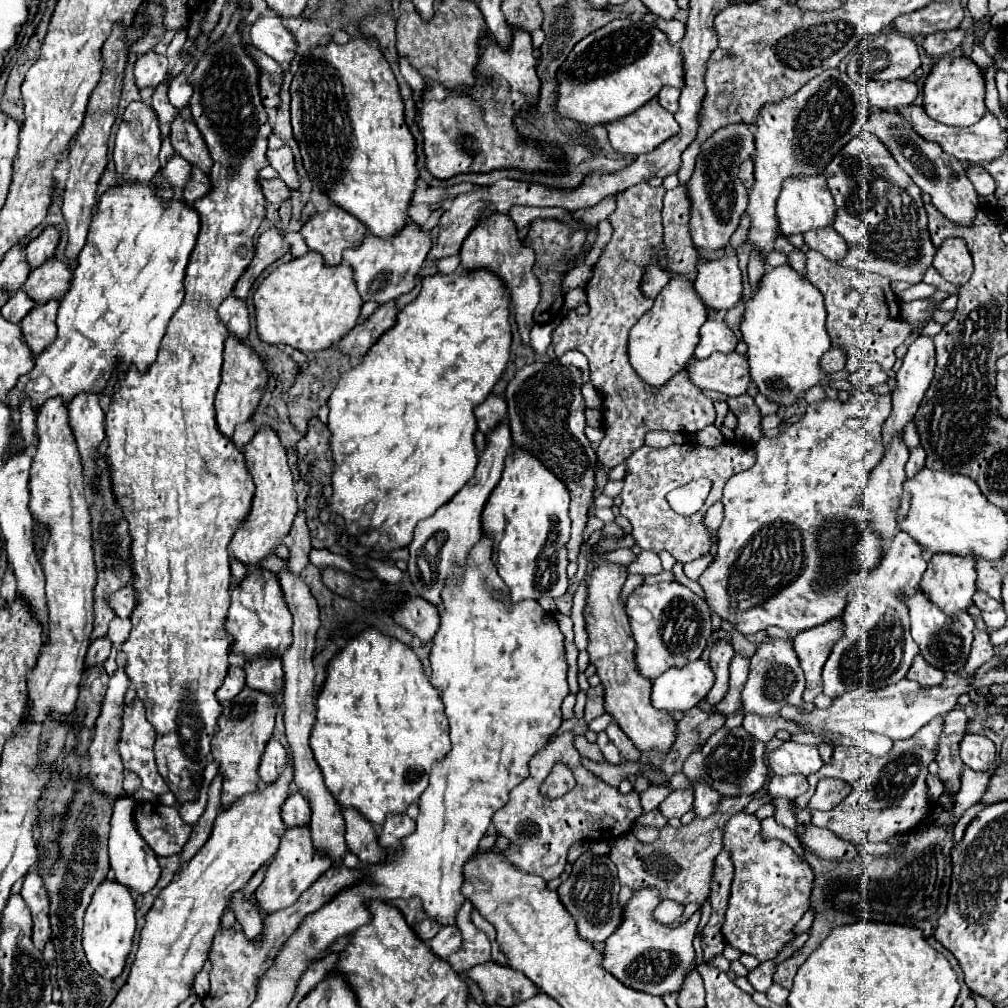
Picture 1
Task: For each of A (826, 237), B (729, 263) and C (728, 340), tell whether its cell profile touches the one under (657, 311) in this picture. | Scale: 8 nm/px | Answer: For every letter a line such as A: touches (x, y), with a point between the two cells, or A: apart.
A: apart
B: touches (701, 296)
C: touches (699, 338)

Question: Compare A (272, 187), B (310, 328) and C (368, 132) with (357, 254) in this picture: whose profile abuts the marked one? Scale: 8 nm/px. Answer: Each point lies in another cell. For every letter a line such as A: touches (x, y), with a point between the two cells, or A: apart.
A: apart
B: touches (354, 279)
C: touches (390, 235)

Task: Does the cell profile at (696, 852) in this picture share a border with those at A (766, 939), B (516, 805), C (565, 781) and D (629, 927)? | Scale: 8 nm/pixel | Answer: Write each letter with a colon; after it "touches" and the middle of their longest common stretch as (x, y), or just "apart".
A: touches (727, 824)
B: touches (622, 834)
C: apart
D: touches (651, 886)

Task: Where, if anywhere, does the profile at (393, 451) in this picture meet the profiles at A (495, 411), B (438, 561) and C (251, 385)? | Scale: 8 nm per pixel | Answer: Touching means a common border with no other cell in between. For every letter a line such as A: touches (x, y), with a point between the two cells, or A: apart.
A: touches (476, 407)
B: touches (446, 501)
C: apart

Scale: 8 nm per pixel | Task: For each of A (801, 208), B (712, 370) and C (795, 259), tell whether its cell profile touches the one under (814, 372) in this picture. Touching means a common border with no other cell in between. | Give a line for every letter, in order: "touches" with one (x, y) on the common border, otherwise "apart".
A: apart
B: touches (749, 368)
C: touches (796, 271)

